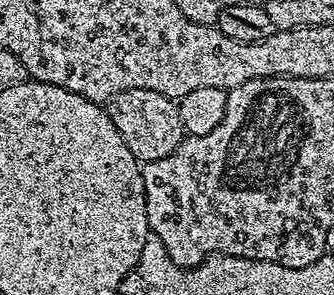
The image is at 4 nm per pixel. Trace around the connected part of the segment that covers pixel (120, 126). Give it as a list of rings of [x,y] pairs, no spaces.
[[[122,90],[107,101],[106,111],[110,122],[114,122],[114,130],[122,134],[122,142],[126,142],[130,154],[134,154],[141,165],[172,156],[186,138],[179,103],[166,94],[158,94],[158,90]]]

